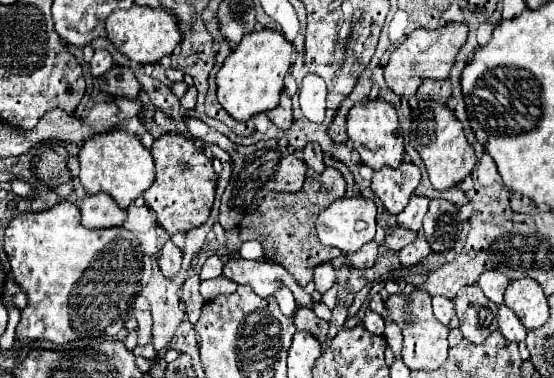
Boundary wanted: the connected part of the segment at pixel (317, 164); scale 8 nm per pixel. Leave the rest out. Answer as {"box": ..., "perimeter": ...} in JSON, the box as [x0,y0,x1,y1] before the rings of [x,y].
{"box":[303,142,325,172],"perimeter":[[[311,142],[311,144],[307,144],[307,146],[303,148],[303,162],[305,162],[309,168],[313,168],[315,172],[323,172],[323,170],[325,170],[323,152],[321,152],[321,148],[319,148],[315,142]]]}

